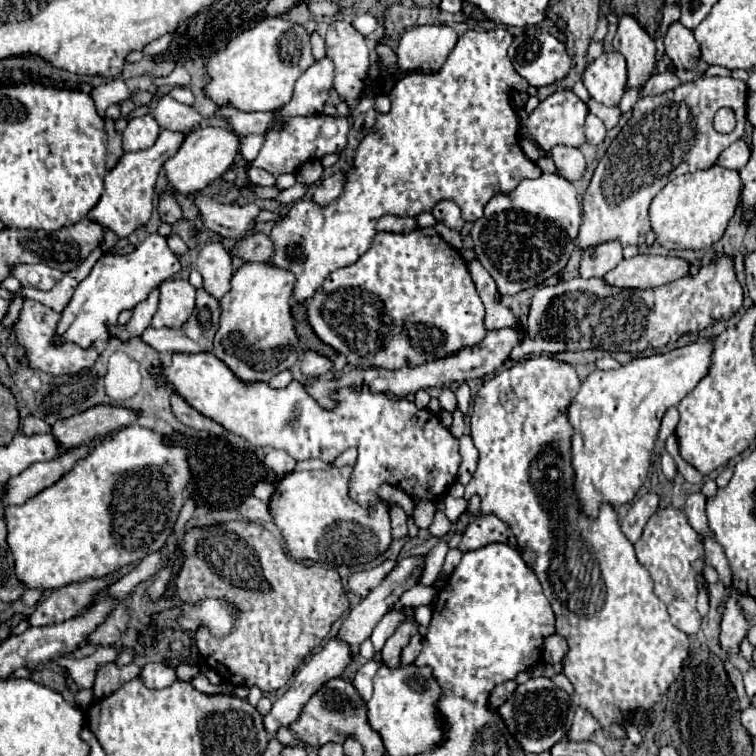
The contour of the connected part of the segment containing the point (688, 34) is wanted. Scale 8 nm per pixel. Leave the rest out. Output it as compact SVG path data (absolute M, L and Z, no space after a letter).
M674 22L668 28L664 44L666 44L666 56L674 62L676 68L690 70L698 64L700 46L698 46L692 30L684 28L680 22Z

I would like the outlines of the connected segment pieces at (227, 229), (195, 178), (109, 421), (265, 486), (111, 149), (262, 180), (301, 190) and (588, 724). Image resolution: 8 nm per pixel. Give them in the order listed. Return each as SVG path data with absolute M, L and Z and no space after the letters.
M196 194L196 206L204 226L226 238L244 238L256 226L260 209L256 204L218 204L216 200Z
M200 128L192 130L182 142L180 150L166 160L164 172L168 178L168 186L176 194L196 194L202 192L208 184L212 184L226 168L232 166L236 152L240 150L240 136L230 132L228 128Z
M98 404L72 418L58 420L52 426L52 434L60 442L62 450L68 450L78 444L86 444L94 438L112 434L124 426L136 424L138 418L140 418L140 412L136 410L122 408L122 406L110 406L110 404L106 406Z
M258 482L256 488L254 488L254 496L260 498L260 500L264 500L264 502L270 500L272 492L274 492L274 484L270 484L270 482Z
M108 122L106 130L108 130L108 154L106 154L108 160L106 160L106 168L112 170L118 164L118 160L122 158L122 154L124 154L122 136L114 130L114 122Z
M246 164L246 174L248 174L250 182L254 182L254 184L260 184L260 186L274 186L274 176L268 174L268 172L262 170L262 168L254 168L254 166Z
M294 184L292 188L288 188L288 190L284 190L284 192L280 192L278 196L276 196L276 200L278 202L284 202L284 204L290 204L290 202L296 202L296 200L300 200L304 194L306 194L306 186L304 184Z
M576 708L576 716L574 716L572 728L570 728L570 732L568 732L568 740L584 742L584 740L588 740L596 730L598 730L598 722L596 722L586 710Z

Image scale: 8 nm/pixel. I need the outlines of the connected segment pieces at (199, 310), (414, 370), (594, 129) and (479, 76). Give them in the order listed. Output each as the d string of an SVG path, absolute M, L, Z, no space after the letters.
M196 290L196 310L182 328L152 328L148 326L140 340L156 352L210 352L218 330L220 304L206 290Z
M502 328L502 330L488 330L488 334L474 346L466 346L462 350L458 350L456 354L438 358L438 360L430 360L424 362L420 366L412 366L412 368L400 368L400 370L378 370L378 368L370 368L370 370L362 370L362 368L352 368L348 372L344 372L338 378L318 378L312 384L306 384L306 390L324 406L330 408L330 404L334 404L334 400L330 400L330 392L334 392L334 388L342 388L346 384L368 384L370 390L374 392L390 392L398 398L408 396L410 392L418 392L420 388L432 388L432 386L448 386L452 382L466 382L472 378L482 378L488 376L492 372L496 372L506 360L510 350L522 340L524 334L512 330L512 328Z
M588 114L586 116L586 122L584 122L584 130L586 130L586 140L590 144L600 144L606 136L606 128L602 124L600 118L596 118L594 114Z
M506 28L490 32L464 32L454 50L450 52L444 68L432 74L412 72L406 74L390 92L392 110L378 114L376 124L364 136L354 150L352 168L346 170L346 184L342 196L330 206L320 208L314 202L296 202L290 212L278 222L270 234L274 242L272 264L296 274L294 298L306 302L322 286L330 272L354 264L364 252L372 248L376 236L376 222L380 216L410 216L416 218L422 212L432 212L440 200L452 200L460 206L466 222L476 222L482 216L484 206L496 194L512 192L522 178L538 178L540 168L522 154L518 144L518 116L508 102L508 90L526 90L528 82L518 76L506 50L512 42L512 34Z

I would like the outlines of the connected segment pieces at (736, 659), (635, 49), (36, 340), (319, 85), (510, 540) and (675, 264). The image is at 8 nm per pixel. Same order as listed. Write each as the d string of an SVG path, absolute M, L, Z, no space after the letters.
M732 588L732 596L728 598L726 612L722 616L722 632L720 632L720 645L728 653L730 662L738 668L743 674L755 667L753 661L746 661L739 649L742 638L746 638L748 632L748 622L736 604L738 592Z
M624 14L618 20L618 30L614 36L614 48L626 58L628 64L628 88L644 86L652 76L656 60L654 40L648 32L636 22L634 16Z
M24 300L22 314L20 314L20 320L16 324L16 344L26 348L26 356L28 356L28 362L30 362L32 368L44 370L50 376L78 374L80 370L90 368L96 362L98 352L94 348L88 348L88 350L78 348L76 344L62 344L60 348L54 348L50 344L50 336L54 336L54 328L58 324L58 316L60 316L58 312L54 312L52 308L40 304L36 300Z
M322 58L322 60L314 62L298 78L292 100L288 104L284 104L282 108L272 112L276 122L284 122L292 116L320 114L326 100L328 100L332 82L334 82L334 64L328 58Z
M484 514L484 516L474 516L466 530L462 532L462 542L458 546L460 552L470 552L478 550L482 546L494 544L494 542L504 542L510 546L518 546L514 540L514 534L510 528L500 528L502 522L494 514Z
M638 254L630 260L622 260L604 276L604 280L620 288L656 288L686 276L688 270L690 262L682 258Z

